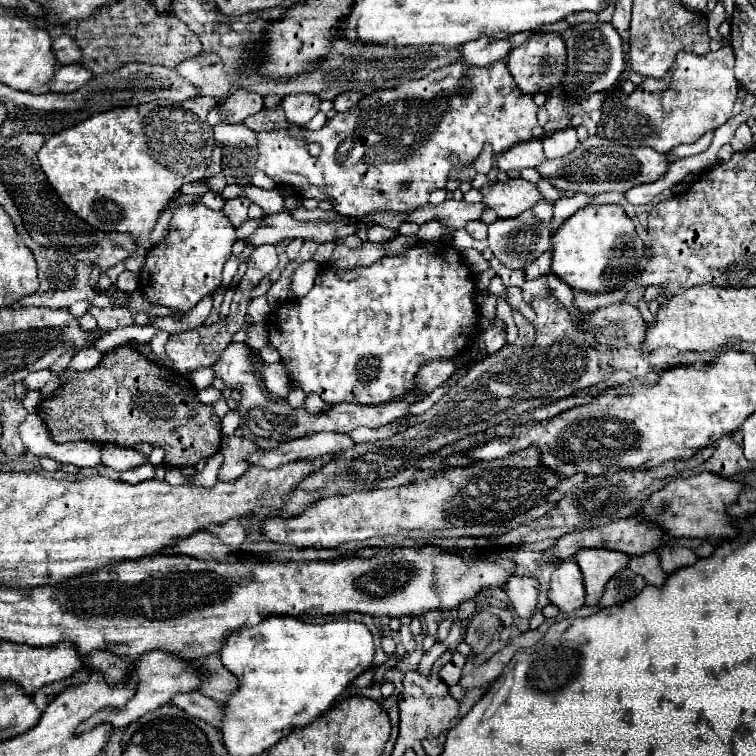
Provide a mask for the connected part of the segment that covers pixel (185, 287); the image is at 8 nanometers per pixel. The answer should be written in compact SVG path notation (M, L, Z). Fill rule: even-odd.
M183 205L173 213L169 235L155 245L141 269L141 291L151 303L177 311L193 309L205 295L213 295L221 283L221 269L237 241L235 227L223 215L205 205Z

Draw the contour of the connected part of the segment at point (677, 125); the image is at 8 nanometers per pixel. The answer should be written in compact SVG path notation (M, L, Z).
M729 47L707 55L679 53L665 77L647 77L625 101L613 105L607 113L603 135L611 143L629 147L647 145L667 153L681 143L695 143L707 131L727 123L733 115L737 89L739 83L733 75L733 53Z

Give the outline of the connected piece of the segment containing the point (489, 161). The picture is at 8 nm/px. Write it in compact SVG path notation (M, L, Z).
M491 145L484 146L479 157L474 161L473 165L477 173L488 174L493 167L493 150Z

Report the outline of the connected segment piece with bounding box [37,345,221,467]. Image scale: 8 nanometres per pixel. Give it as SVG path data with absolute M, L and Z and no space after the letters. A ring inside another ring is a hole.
M129 345L105 353L95 369L71 375L69 383L61 385L49 399L45 399L39 405L37 413L49 425L49 433L55 443L93 441L101 445L115 443L119 447L151 443L163 447L165 465L175 467L195 465L199 459L211 457L221 447L221 419L213 413L213 405L203 405L197 399L197 389L181 373L161 365L158 367ZM115 389L119 399L143 399L143 403L151 405L151 411L147 411L147 423L151 423L151 437L117 437L117 433L107 433L107 405L111 403L111 407L117 409Z

